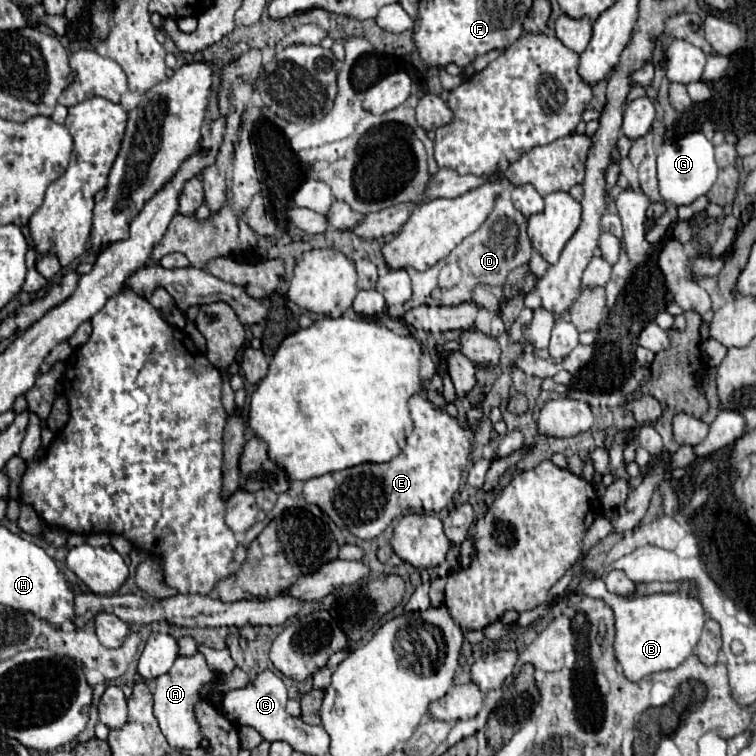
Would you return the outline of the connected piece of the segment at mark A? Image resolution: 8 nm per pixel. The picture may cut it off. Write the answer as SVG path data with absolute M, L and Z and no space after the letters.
M196 652L194 656L178 656L170 672L156 678L152 684L154 692L154 714L160 722L160 730L166 736L168 744L178 750L186 748L210 748L208 738L204 738L198 718L196 718L196 702L202 700L202 688L206 684L212 684L218 680L218 674L210 670L206 658L202 652Z

